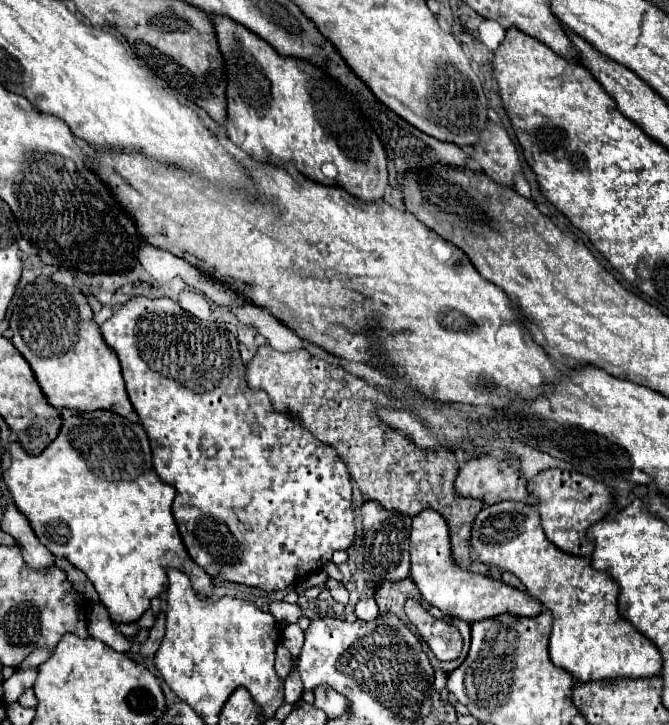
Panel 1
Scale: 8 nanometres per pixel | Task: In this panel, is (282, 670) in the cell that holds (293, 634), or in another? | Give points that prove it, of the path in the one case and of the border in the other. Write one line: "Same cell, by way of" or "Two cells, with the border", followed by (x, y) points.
Two cells, with the border (280, 643), (283, 644), (283, 646), (285, 646), (285, 648), (287, 648), (287, 650), (289, 650), (289, 652), (291, 653), (292, 669)

